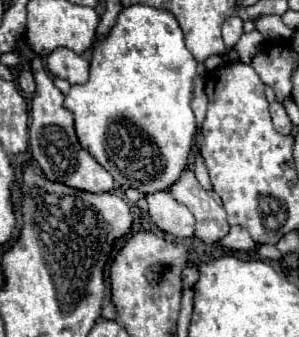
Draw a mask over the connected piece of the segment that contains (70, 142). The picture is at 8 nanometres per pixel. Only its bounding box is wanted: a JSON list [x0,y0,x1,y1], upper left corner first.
[30,58,114,192]

